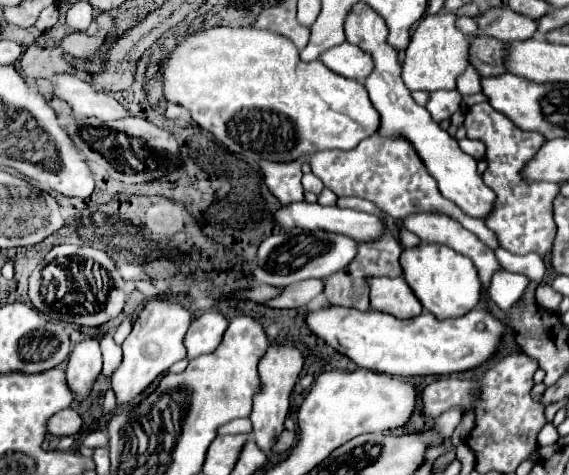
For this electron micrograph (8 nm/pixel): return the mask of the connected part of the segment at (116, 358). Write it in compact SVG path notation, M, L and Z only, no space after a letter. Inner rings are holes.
M108 332L102 342L100 342L100 350L102 350L102 356L104 356L104 370L102 374L104 376L112 376L112 372L120 366L122 362L122 348L118 344L114 344L112 340L112 332Z

